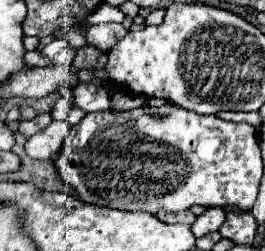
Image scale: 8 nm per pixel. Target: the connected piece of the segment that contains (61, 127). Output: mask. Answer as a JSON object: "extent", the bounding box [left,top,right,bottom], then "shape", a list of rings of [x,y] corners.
{"extent":[25,121,69,159],"shape":[[[53,121],[47,129],[27,139],[25,151],[33,159],[55,159],[61,151],[61,143],[69,131],[67,121]]]}

